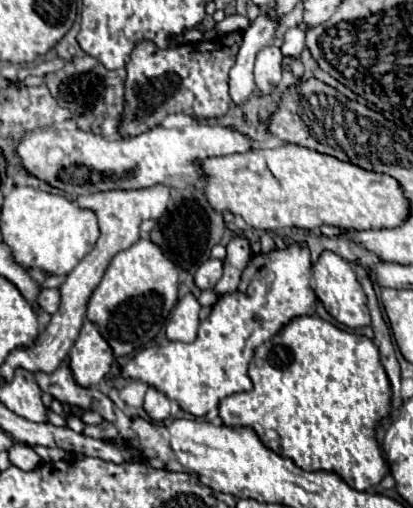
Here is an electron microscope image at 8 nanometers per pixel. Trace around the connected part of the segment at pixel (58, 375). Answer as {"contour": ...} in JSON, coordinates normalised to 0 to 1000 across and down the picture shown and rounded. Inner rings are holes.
{"contour":[[[153,711],[128,734],[90,730],[85,746],[104,770],[128,778],[148,793],[201,805],[201,809],[211,809],[211,801],[215,801],[215,805],[240,809],[249,817],[249,825],[259,825],[269,833],[278,829],[269,785],[254,774],[245,774],[240,766],[215,766],[215,762],[186,758],[182,742],[167,726],[167,711]]]}

